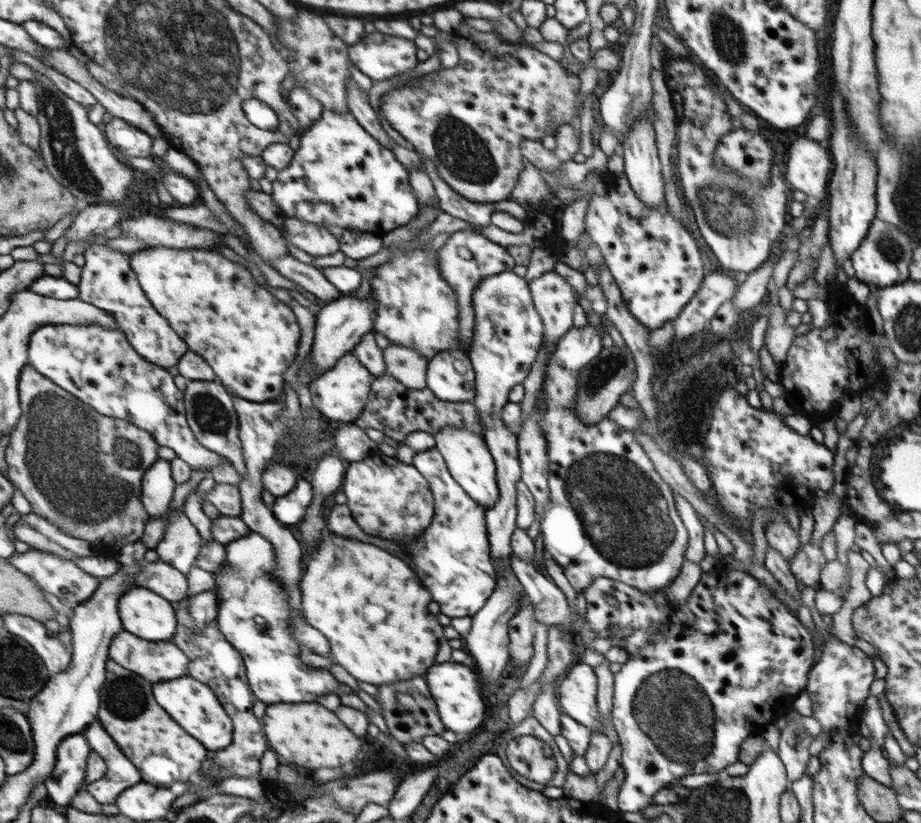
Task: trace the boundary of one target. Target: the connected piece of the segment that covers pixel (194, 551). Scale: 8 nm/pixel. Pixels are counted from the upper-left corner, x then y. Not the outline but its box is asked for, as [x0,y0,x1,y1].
[155,509,202,574]

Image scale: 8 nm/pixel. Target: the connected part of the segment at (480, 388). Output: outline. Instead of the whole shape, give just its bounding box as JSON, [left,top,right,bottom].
[466,271,543,563]

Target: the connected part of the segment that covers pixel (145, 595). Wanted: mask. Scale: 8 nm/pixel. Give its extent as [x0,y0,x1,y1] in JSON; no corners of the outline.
[119,586,177,642]

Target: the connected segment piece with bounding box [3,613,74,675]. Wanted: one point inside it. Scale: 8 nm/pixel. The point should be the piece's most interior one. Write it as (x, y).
(57, 648)

